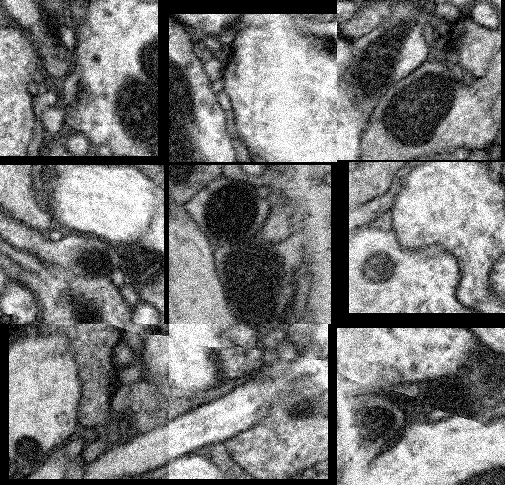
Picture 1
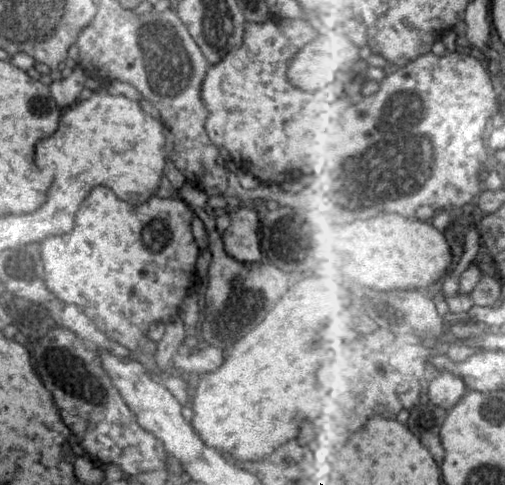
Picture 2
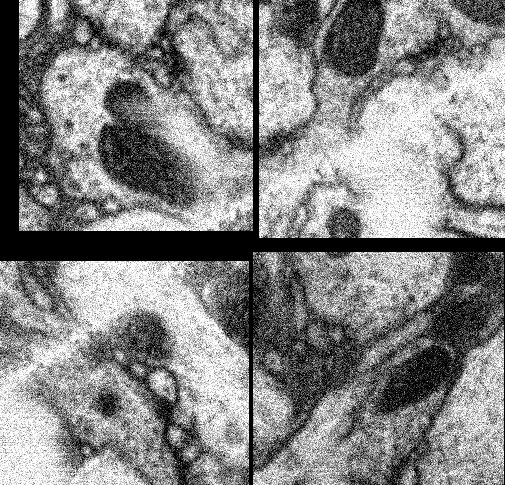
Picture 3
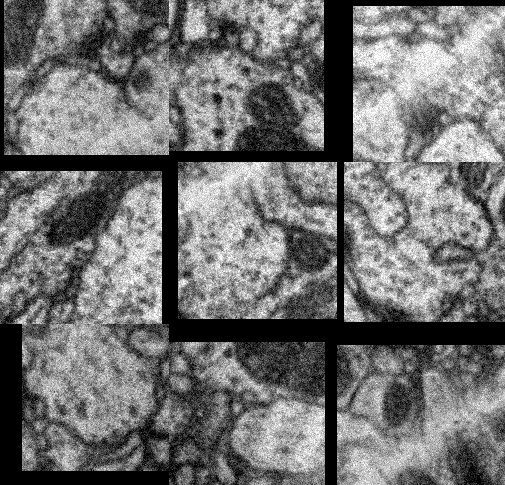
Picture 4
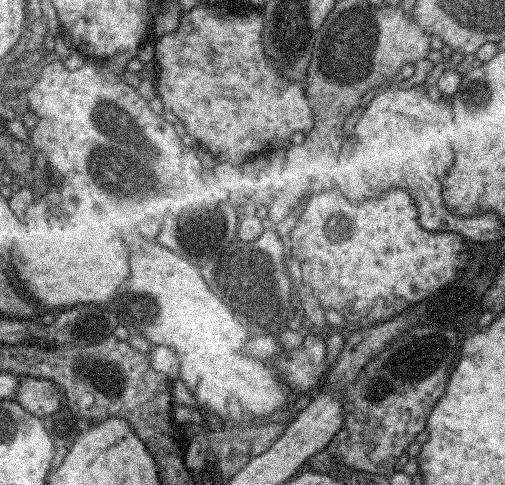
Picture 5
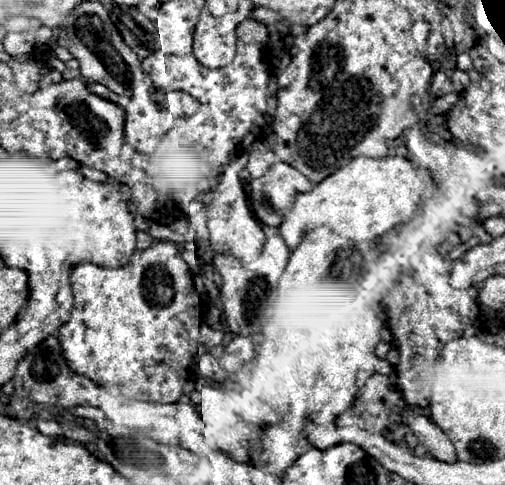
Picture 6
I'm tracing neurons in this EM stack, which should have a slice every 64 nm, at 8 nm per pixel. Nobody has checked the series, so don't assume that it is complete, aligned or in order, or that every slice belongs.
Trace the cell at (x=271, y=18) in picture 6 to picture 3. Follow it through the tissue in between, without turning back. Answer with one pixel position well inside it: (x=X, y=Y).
(x=177, y=15)

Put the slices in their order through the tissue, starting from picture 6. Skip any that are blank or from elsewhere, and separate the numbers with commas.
6, 4, 2, 3, 1, 5

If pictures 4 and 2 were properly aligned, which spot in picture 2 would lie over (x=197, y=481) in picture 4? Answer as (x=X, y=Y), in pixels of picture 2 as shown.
(x=475, y=296)

